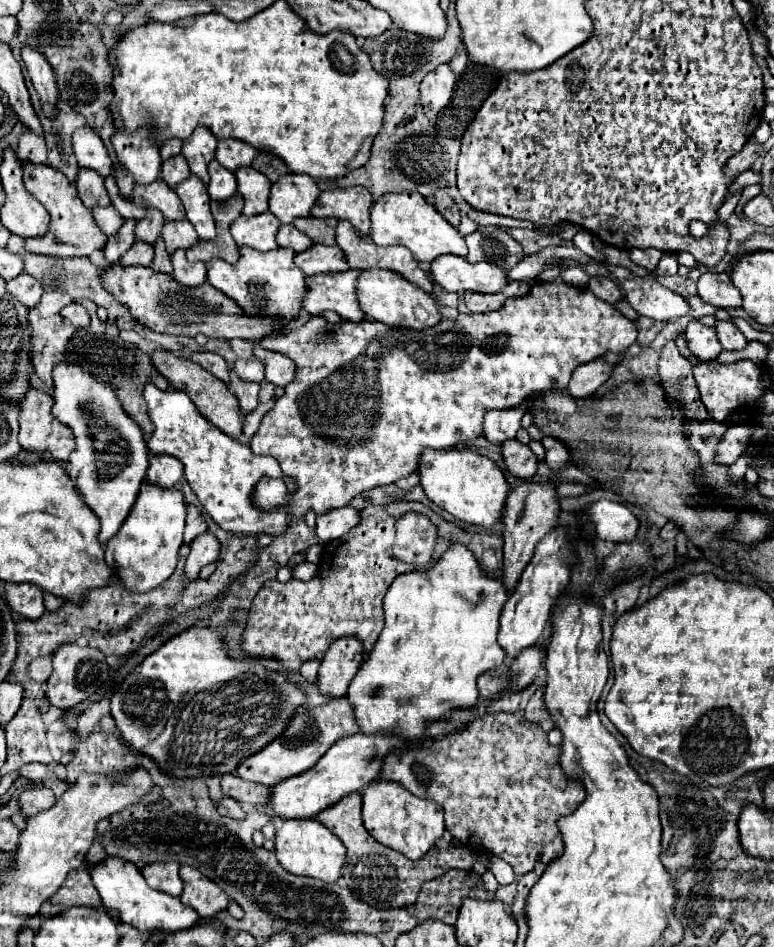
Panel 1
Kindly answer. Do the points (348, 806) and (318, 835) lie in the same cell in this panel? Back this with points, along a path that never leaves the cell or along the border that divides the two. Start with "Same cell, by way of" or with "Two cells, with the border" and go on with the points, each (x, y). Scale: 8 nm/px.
Two cells, with the border (316, 818), (327, 829), (330, 829), (343, 842), (343, 845), (345, 845), (345, 847), (347, 848), (346, 861), (343, 865), (340, 876), (341, 881)

